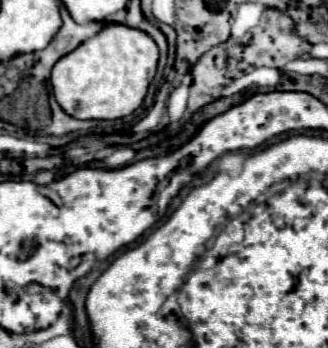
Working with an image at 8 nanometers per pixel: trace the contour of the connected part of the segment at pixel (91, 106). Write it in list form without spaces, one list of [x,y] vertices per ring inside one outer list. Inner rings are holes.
[[[109,24],[101,28],[97,34],[83,40],[73,52],[57,60],[51,72],[51,86],[53,86],[55,100],[69,116],[81,120],[115,120],[115,118],[129,116],[133,110],[141,106],[149,82],[157,72],[157,60],[159,60],[159,48],[147,32],[131,28],[127,24]]]

